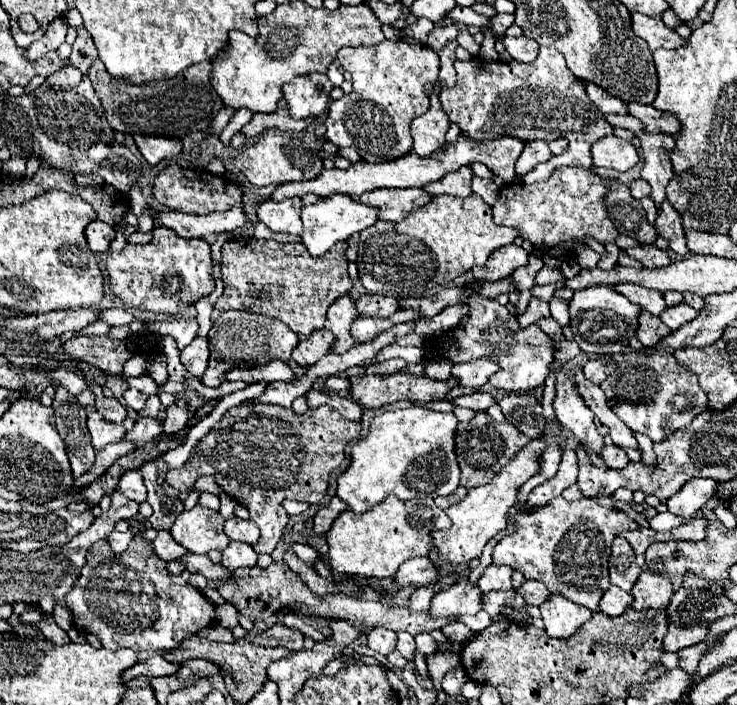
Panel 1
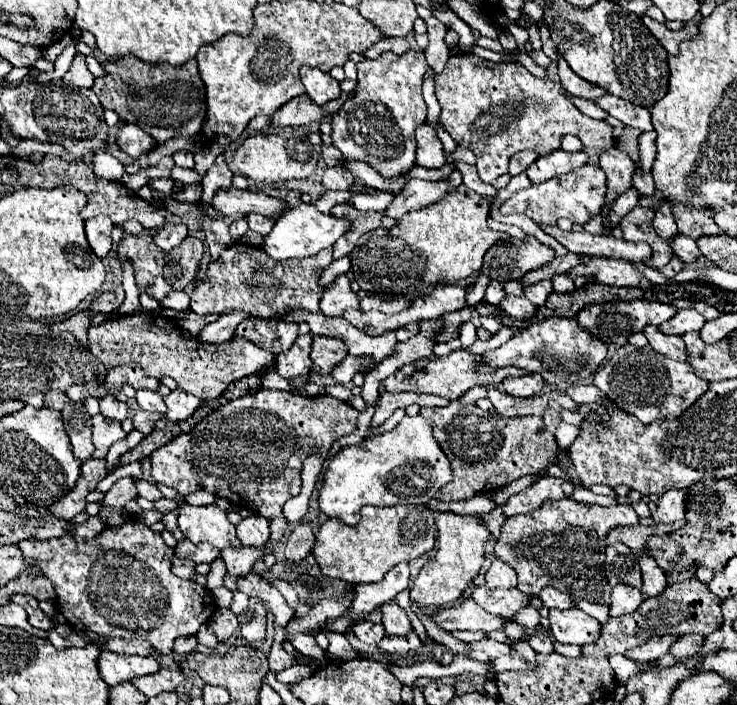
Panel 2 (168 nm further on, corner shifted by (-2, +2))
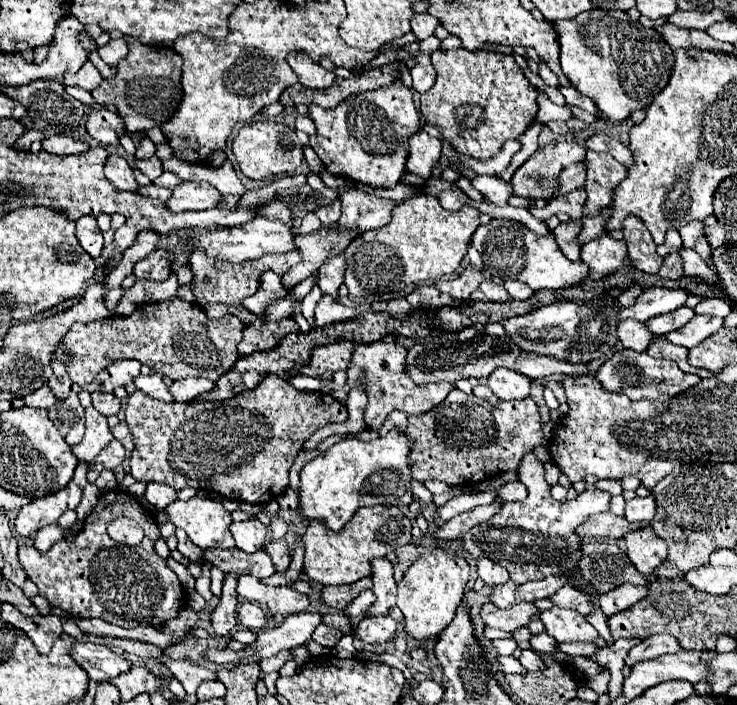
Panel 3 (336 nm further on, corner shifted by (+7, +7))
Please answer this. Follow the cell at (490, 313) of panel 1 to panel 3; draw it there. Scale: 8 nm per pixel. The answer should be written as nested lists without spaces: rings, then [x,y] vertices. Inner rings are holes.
[[[497,369],[489,375],[489,387],[501,401],[529,397],[529,385],[531,385],[531,379],[517,371]]]

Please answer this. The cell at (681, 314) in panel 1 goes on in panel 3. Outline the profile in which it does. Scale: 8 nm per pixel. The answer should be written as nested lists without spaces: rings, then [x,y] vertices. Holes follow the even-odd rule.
[[[681,307],[681,309],[675,309],[673,313],[665,313],[661,317],[653,317],[645,325],[649,327],[649,331],[653,335],[667,335],[667,333],[683,327],[685,323],[689,323],[693,319],[693,315],[695,315],[693,309]]]

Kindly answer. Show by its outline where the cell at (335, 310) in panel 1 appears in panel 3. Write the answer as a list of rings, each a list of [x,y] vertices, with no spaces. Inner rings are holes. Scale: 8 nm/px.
[[[343,253],[341,255],[335,255],[335,257],[329,257],[321,269],[319,269],[319,287],[323,293],[331,295],[333,299],[339,299],[337,291],[339,291],[339,285],[343,283],[343,273],[345,273],[345,257]]]

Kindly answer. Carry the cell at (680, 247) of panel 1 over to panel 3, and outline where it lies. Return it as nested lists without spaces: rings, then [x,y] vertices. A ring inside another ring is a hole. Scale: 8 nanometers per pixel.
[[[683,247],[681,249],[681,257],[683,257],[683,267],[685,267],[685,275],[687,277],[703,279],[705,283],[711,283],[711,285],[717,285],[719,283],[717,273],[697,253],[693,253],[691,249]]]

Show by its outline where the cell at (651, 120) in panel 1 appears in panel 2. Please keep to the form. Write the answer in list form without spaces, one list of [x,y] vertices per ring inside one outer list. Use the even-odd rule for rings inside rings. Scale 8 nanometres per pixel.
[[[604,96],[600,100],[596,100],[596,104],[600,104],[610,116],[618,118],[620,122],[624,122],[626,126],[632,126],[632,128],[638,128],[642,132],[650,132],[654,130],[652,128],[652,122],[650,122],[650,112],[642,106],[634,106],[618,96]]]

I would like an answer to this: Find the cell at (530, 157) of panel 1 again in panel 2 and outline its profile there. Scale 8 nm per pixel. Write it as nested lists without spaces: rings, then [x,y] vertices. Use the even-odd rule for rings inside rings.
[[[554,150],[546,156],[540,156],[534,164],[530,164],[530,168],[526,168],[526,174],[532,182],[544,182],[550,180],[554,176],[566,174],[582,164],[588,162],[586,152],[564,152],[564,150]]]

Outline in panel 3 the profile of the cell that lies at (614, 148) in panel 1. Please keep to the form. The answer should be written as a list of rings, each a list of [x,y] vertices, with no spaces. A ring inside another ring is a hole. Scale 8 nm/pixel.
[[[587,151],[587,203],[585,203],[585,217],[595,217],[599,211],[609,207],[611,195],[615,187],[625,179],[627,169],[609,153],[595,153]]]

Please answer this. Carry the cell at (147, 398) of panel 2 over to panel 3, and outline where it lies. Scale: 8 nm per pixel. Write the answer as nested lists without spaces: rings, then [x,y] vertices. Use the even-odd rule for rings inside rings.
[[[149,373],[149,375],[137,375],[135,377],[135,387],[149,397],[155,397],[165,403],[173,403],[173,395],[169,393],[169,387],[163,383],[159,373]]]

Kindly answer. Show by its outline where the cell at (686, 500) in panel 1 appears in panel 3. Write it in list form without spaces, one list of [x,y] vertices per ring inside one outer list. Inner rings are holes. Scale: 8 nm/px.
[[[653,495],[649,497],[635,497],[625,503],[625,519],[629,523],[633,521],[645,521],[649,523],[655,515],[655,499]]]

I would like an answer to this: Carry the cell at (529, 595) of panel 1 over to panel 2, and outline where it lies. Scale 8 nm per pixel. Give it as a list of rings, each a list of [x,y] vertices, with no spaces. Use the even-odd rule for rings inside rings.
[[[542,588],[542,592],[540,592],[540,600],[542,600],[542,604],[544,604],[546,608],[566,610],[566,608],[574,606],[572,600],[570,600],[566,594],[562,594],[560,590],[556,590],[556,588]]]

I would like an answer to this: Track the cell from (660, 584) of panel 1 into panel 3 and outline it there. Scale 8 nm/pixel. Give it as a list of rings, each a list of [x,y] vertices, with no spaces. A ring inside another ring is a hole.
[[[643,527],[639,531],[631,531],[623,535],[627,545],[627,555],[633,561],[633,565],[649,577],[655,567],[659,567],[667,557],[667,543],[655,535],[653,527]]]

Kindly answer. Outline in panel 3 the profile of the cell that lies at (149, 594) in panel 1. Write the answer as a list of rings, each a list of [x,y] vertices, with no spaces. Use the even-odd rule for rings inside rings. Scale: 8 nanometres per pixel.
[[[113,489],[99,497],[97,507],[85,519],[81,533],[75,535],[73,541],[59,541],[47,553],[37,551],[33,545],[19,545],[19,561],[25,569],[25,573],[31,577],[31,581],[37,585],[39,595],[45,597],[49,601],[49,605],[61,607],[69,615],[99,617],[99,619],[103,619],[111,625],[119,625],[123,629],[131,629],[137,625],[159,625],[163,621],[175,619],[183,605],[183,587],[181,587],[177,575],[167,567],[167,561],[155,553],[155,541],[159,537],[161,537],[161,533],[159,533],[159,525],[155,523],[153,513],[149,513],[133,495],[129,495],[121,489]],[[117,517],[131,517],[143,527],[145,537],[139,545],[127,547],[127,545],[115,543],[107,535],[107,523]],[[77,559],[79,559],[81,569],[91,571],[89,577],[77,577]]]

